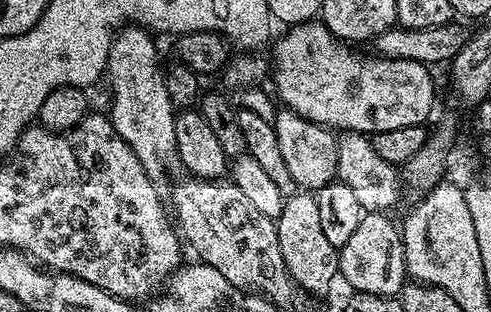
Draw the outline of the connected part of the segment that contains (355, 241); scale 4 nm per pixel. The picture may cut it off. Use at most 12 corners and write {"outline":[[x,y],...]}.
{"outline":[[365,212],[343,242],[353,292],[397,296],[407,283],[400,227]]}

